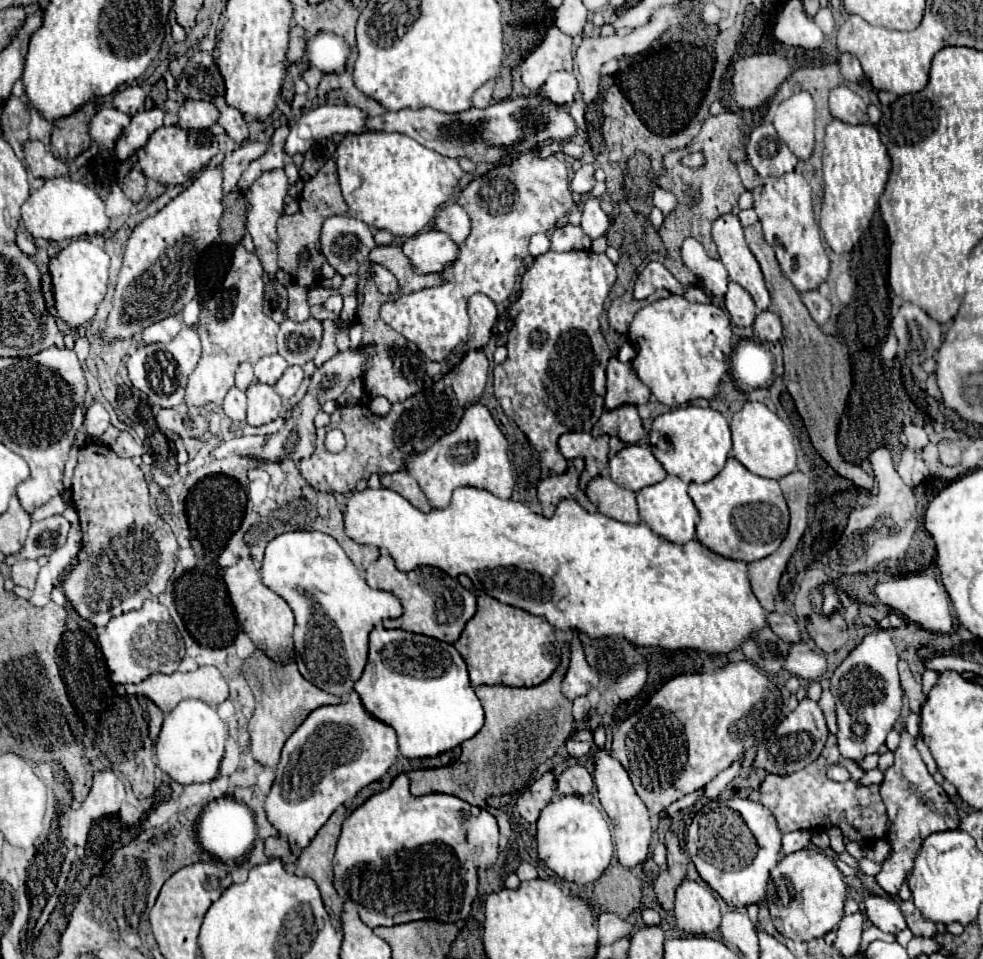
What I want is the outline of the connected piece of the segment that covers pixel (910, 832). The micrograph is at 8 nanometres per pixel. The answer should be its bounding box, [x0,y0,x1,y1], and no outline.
[876,728,962,896]

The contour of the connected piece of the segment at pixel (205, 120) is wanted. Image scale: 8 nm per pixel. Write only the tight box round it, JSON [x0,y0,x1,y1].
[178,100,218,130]

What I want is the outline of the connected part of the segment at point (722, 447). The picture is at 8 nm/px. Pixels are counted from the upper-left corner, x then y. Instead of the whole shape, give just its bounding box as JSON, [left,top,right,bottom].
[650,404,732,484]

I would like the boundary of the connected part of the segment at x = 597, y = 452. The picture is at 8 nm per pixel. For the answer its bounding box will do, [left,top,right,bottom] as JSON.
[558,432,609,490]

